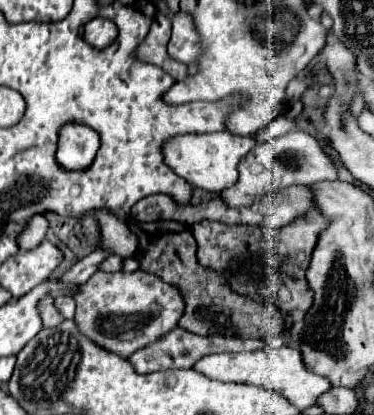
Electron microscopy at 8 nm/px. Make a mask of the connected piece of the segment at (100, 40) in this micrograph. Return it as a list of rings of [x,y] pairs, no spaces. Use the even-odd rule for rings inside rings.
[[[95,18],[85,24],[85,40],[95,46],[95,48],[105,48],[109,46],[117,36],[117,28],[111,20],[105,18]]]

